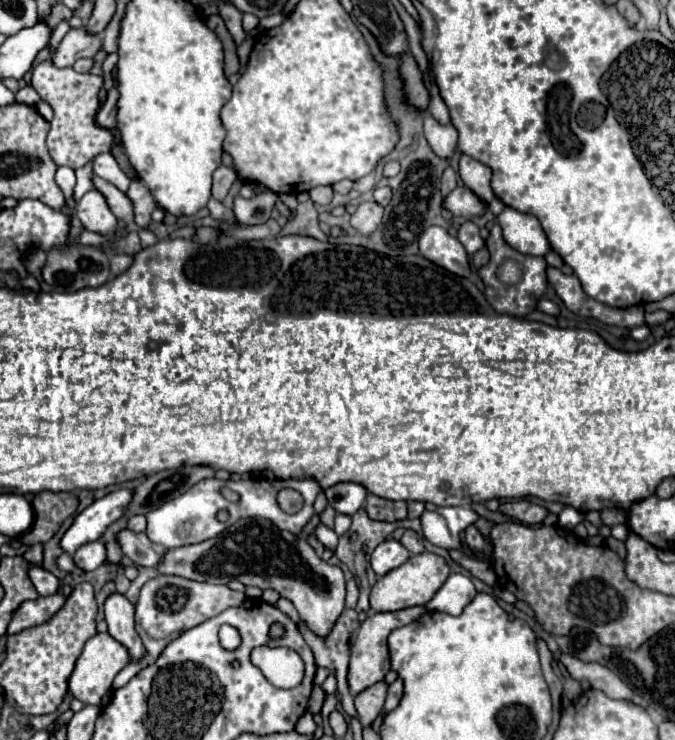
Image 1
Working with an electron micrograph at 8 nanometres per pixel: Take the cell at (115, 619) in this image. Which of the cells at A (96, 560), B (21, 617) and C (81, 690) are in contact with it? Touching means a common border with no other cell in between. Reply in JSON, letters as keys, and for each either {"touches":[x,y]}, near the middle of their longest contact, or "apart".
{"A":"apart","B":"apart","C":{"touches":[120,644]}}

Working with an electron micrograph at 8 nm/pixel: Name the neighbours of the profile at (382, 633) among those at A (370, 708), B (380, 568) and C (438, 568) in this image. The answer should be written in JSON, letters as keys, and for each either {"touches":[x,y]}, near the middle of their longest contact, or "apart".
{"A":{"touches":[367,687]},"B":"apart","C":{"touches":[399,609]}}

